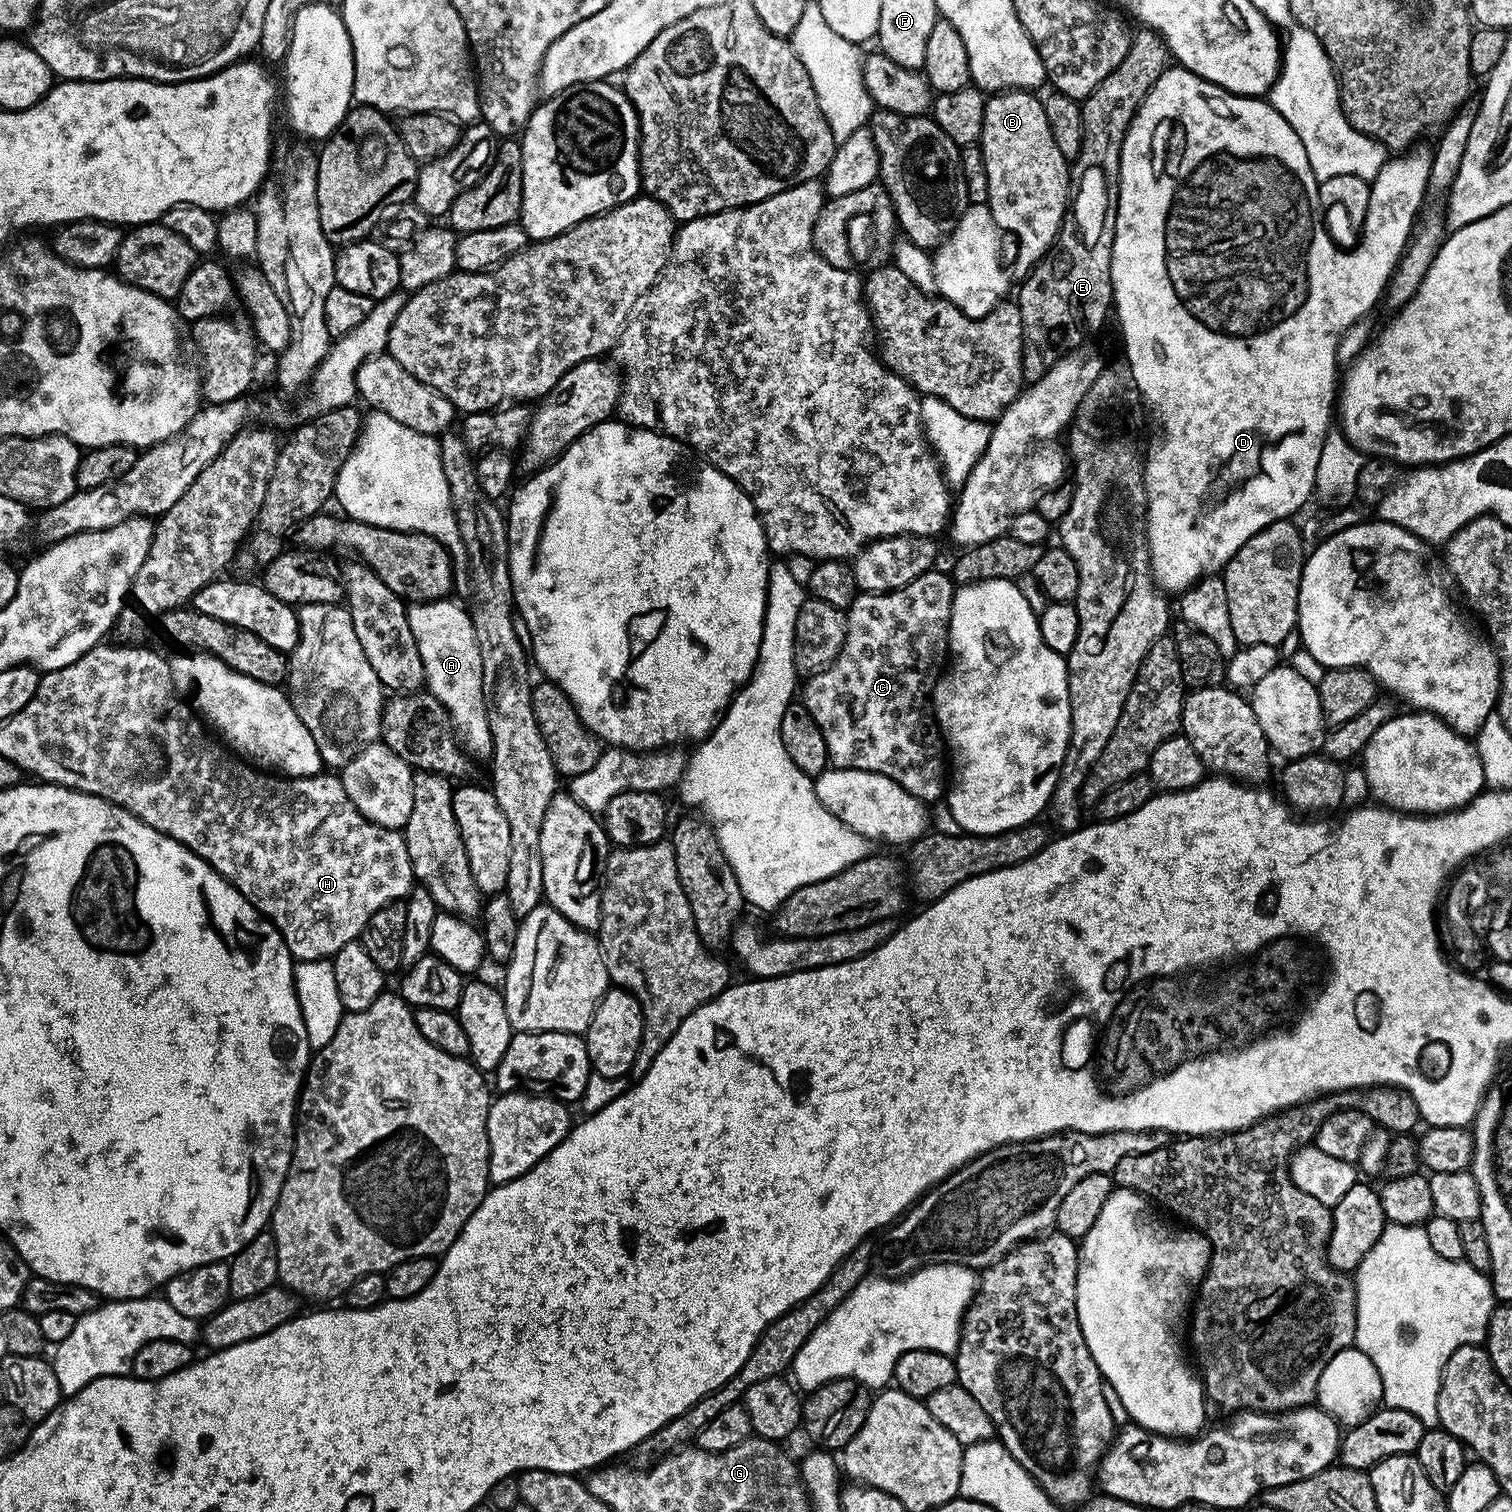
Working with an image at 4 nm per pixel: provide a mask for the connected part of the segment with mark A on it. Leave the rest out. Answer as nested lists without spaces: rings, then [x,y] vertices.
[[[451,600],[415,601],[407,607],[407,621],[422,658],[427,691],[442,702],[461,745],[473,757],[488,758],[492,755],[492,735],[482,682],[481,650],[471,613]]]

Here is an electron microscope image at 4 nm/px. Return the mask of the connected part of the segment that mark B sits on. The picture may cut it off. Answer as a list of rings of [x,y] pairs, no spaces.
[[[1023,88],[997,92],[985,99],[978,147],[986,170],[988,209],[999,228],[1007,235],[1009,232],[1016,236],[1020,243],[1020,249],[1016,252],[1016,272],[1017,277],[1023,278],[1035,268],[1039,260],[1048,255],[1052,245],[1057,243],[1060,227],[1064,224],[1064,214],[1070,208],[1069,161],[1054,143],[1054,134],[1050,134],[1050,122],[1046,122],[1043,99],[1035,91]]]

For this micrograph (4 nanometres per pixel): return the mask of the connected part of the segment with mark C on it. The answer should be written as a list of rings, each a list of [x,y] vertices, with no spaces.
[[[929,570],[922,573],[914,582],[910,582],[904,588],[896,588],[892,592],[860,592],[856,600],[846,609],[848,625],[846,626],[846,642],[838,654],[838,658],[826,670],[807,677],[802,688],[802,702],[810,710],[814,722],[818,722],[818,730],[822,730],[822,738],[826,738],[826,750],[829,761],[838,768],[857,768],[867,772],[886,774],[886,778],[894,778],[898,786],[902,786],[910,794],[918,799],[931,802],[945,795],[946,792],[946,745],[943,736],[940,735],[940,725],[936,723],[936,710],[932,707],[932,692],[936,689],[936,681],[942,675],[942,669],[946,664],[948,651],[948,627],[950,626],[950,614],[952,603],[956,597],[957,585],[947,571],[936,572]]]

